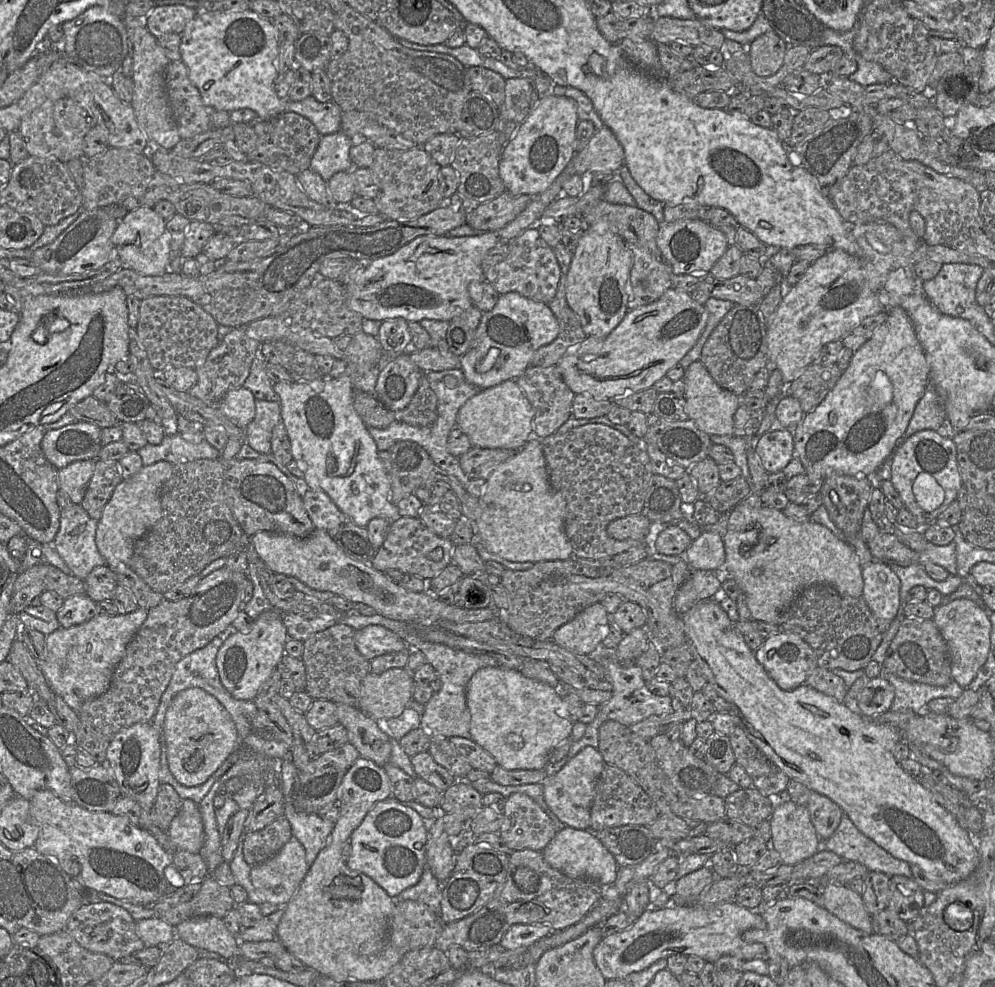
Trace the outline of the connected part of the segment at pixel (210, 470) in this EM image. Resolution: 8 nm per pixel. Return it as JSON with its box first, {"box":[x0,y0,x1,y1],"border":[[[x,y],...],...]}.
{"box":[129,459,251,593],"border":[[[199,459],[174,466],[171,477],[162,488],[162,517],[134,545],[129,566],[154,591],[165,593],[187,579],[196,576],[211,562],[228,558],[238,552],[247,552],[251,544],[248,536],[227,503],[224,469],[221,459]]]}

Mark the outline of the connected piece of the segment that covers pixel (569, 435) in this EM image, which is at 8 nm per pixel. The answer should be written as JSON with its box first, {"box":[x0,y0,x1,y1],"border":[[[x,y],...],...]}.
{"box":[543,423,653,560],"border":[[[600,423],[543,438],[550,484],[566,501],[565,532],[573,554],[598,560],[644,544],[645,540],[615,540],[607,534],[606,528],[612,520],[643,512],[653,476],[645,446],[633,443],[622,432]]]}

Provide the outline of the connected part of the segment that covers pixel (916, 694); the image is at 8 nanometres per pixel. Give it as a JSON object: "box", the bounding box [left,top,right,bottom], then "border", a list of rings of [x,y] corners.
{"box":[882,667,966,712],"border":[[[884,667],[882,677],[888,680],[895,689],[895,697],[890,711],[925,712],[931,700],[942,697],[957,699],[966,689],[959,686],[954,680],[946,686],[932,686],[921,682],[908,681],[891,672],[884,671]]]}

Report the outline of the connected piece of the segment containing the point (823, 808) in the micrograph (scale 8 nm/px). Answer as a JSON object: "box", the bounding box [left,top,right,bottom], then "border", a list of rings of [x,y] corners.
{"box":[806,791,843,841],"border":[[[812,791],[806,806],[821,841],[830,838],[840,824],[843,810],[828,797]]]}

